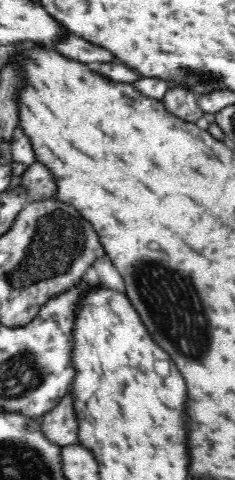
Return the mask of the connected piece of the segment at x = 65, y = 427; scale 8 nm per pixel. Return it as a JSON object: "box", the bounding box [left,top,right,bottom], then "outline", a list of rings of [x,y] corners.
{"box":[40,393,79,447],"outline":[[[67,393],[47,414],[40,418],[41,430],[49,441],[64,447],[77,444],[79,419],[75,413],[73,395]]]}

